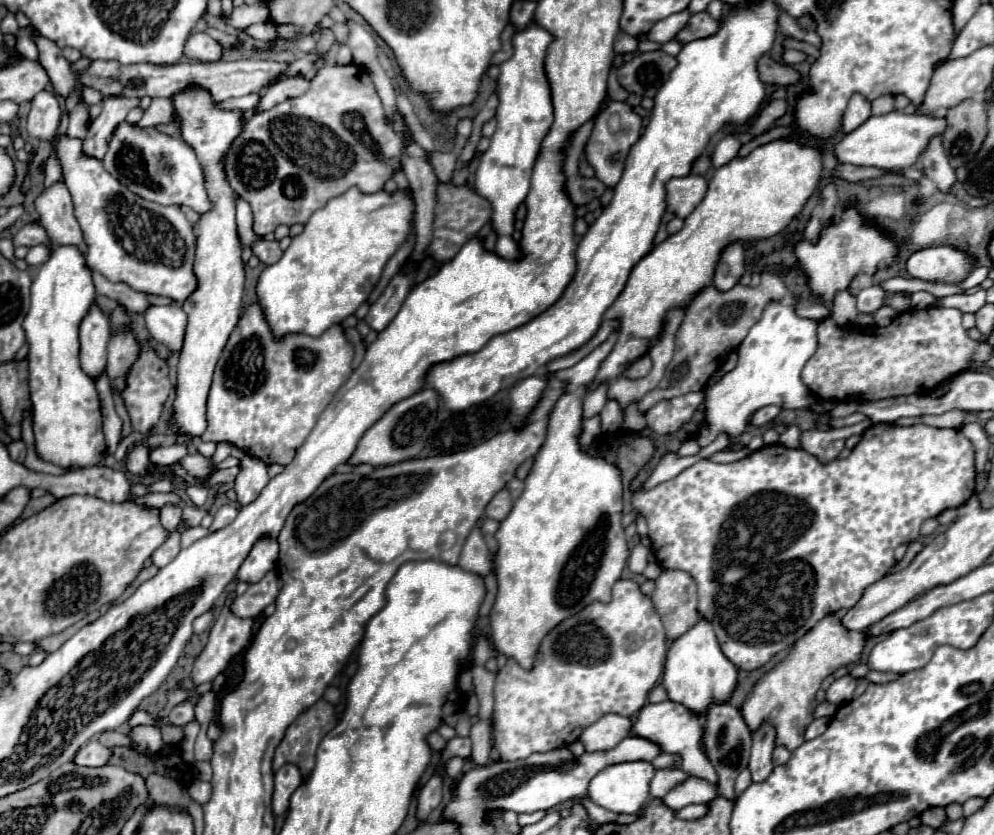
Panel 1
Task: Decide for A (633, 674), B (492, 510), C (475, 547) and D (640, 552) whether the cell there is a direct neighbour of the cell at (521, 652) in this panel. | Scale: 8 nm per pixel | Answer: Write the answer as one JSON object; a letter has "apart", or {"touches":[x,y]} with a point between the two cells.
{"A":{"touches":[560,623]},"B":{"touches":[508,512]},"C":{"touches":[493,562]},"D":{"touches":[627,557]}}

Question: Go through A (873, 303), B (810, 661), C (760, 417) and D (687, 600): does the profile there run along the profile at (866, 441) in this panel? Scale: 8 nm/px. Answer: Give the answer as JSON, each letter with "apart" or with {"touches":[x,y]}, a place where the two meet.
{"A":"apart","B":{"touches":[812,627]},"C":"apart","D":{"touches":[694,581]}}

